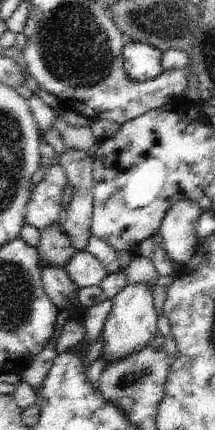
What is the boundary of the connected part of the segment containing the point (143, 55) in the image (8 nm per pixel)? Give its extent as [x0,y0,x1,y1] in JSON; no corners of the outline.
[125,40,165,82]

